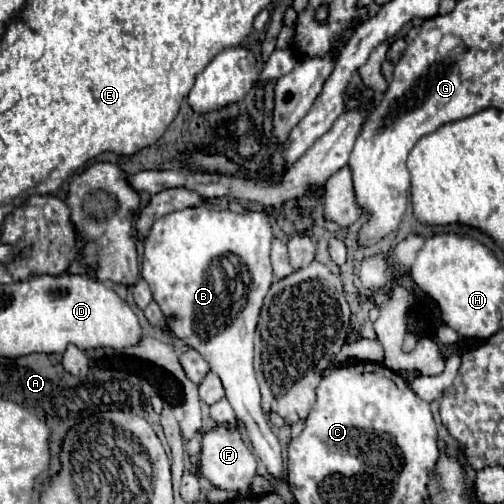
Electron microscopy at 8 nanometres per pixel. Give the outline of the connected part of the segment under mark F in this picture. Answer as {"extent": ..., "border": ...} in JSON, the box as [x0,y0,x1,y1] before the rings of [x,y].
{"extent":[200,425,256,499],"border":[[[218,425],[214,431],[204,433],[200,469],[202,469],[202,475],[210,481],[210,485],[224,491],[236,491],[236,495],[244,499],[250,495],[250,485],[256,475],[256,457],[248,441],[242,437],[240,429],[230,431],[224,425]]]}

